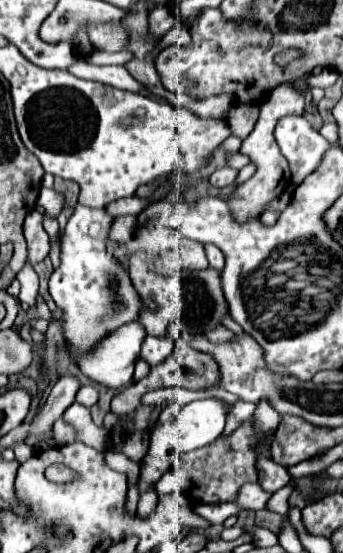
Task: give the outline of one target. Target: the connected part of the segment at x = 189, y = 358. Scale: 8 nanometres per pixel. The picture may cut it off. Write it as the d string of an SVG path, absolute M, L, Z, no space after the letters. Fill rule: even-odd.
M174 347L172 355L162 363L154 365L150 373L138 381L140 389L162 389L162 387L184 387L184 389L204 389L218 383L216 361L192 347Z

